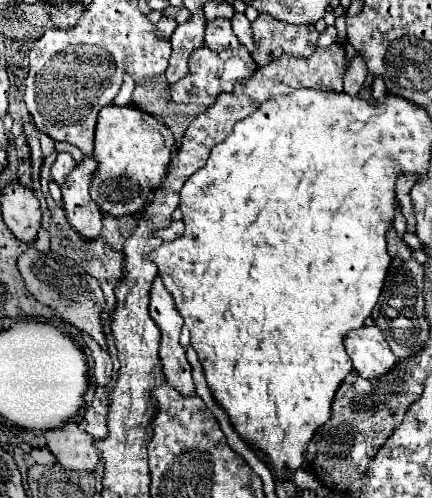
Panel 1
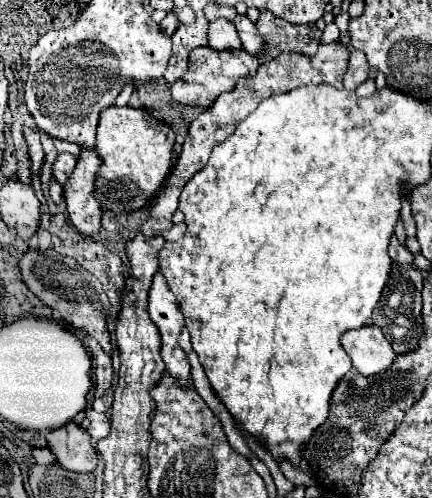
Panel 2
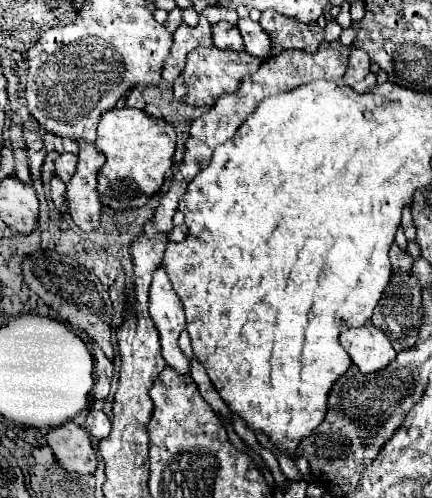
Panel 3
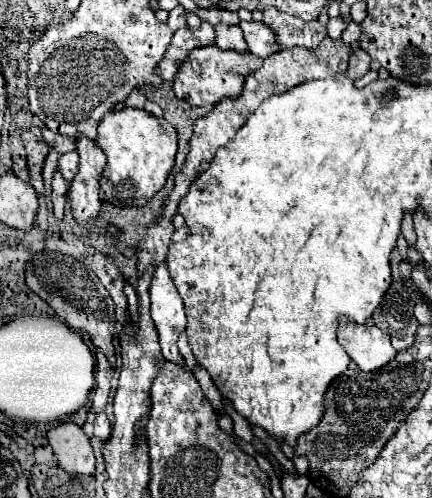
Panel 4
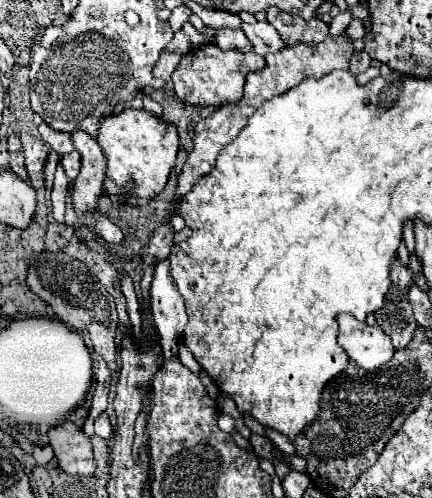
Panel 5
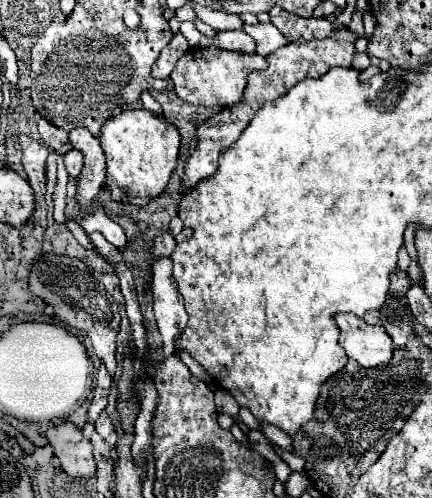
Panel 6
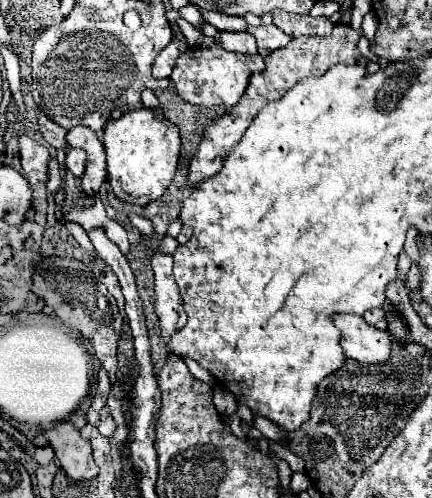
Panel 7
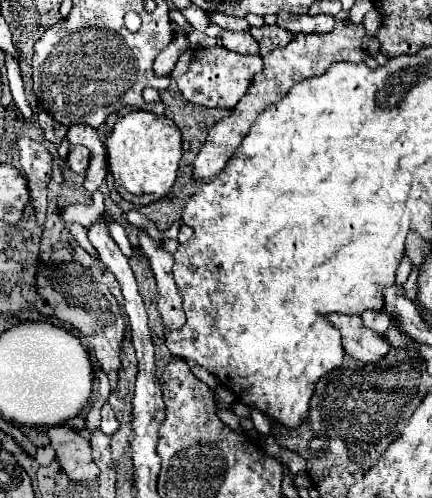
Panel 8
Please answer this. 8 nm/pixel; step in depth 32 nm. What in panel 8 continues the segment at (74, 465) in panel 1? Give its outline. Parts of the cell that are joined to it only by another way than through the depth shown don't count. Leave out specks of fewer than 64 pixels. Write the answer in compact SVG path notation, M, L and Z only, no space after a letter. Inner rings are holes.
M60 424L48 430L50 444L56 450L56 458L64 470L64 474L74 482L94 480L100 470L92 462L92 448L86 438L78 434L78 430Z

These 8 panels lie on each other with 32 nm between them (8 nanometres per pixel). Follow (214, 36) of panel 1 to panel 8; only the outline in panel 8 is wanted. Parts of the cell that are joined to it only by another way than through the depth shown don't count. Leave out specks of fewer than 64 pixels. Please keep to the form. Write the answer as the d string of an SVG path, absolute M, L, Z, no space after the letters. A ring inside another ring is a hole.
M222 32L222 46L238 54L258 54L260 46L250 32Z

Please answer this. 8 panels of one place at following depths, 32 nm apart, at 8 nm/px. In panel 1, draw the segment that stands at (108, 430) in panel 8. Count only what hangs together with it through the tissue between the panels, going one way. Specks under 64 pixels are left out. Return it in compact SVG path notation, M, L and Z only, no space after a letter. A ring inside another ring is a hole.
M86 410L86 414L84 414L84 418L86 418L86 426L84 426L84 430L92 436L92 438L96 438L96 440L100 440L100 438L104 438L104 436L108 436L108 424L106 424L106 416L102 416L102 414L90 414L88 410Z

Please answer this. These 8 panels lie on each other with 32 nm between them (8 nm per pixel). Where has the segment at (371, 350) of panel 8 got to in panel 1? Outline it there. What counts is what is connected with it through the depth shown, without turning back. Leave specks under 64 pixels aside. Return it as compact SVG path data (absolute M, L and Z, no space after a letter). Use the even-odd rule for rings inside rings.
M362 326L352 330L344 338L346 352L354 362L354 370L364 378L376 378L386 374L398 362L384 340L384 334L378 326Z

